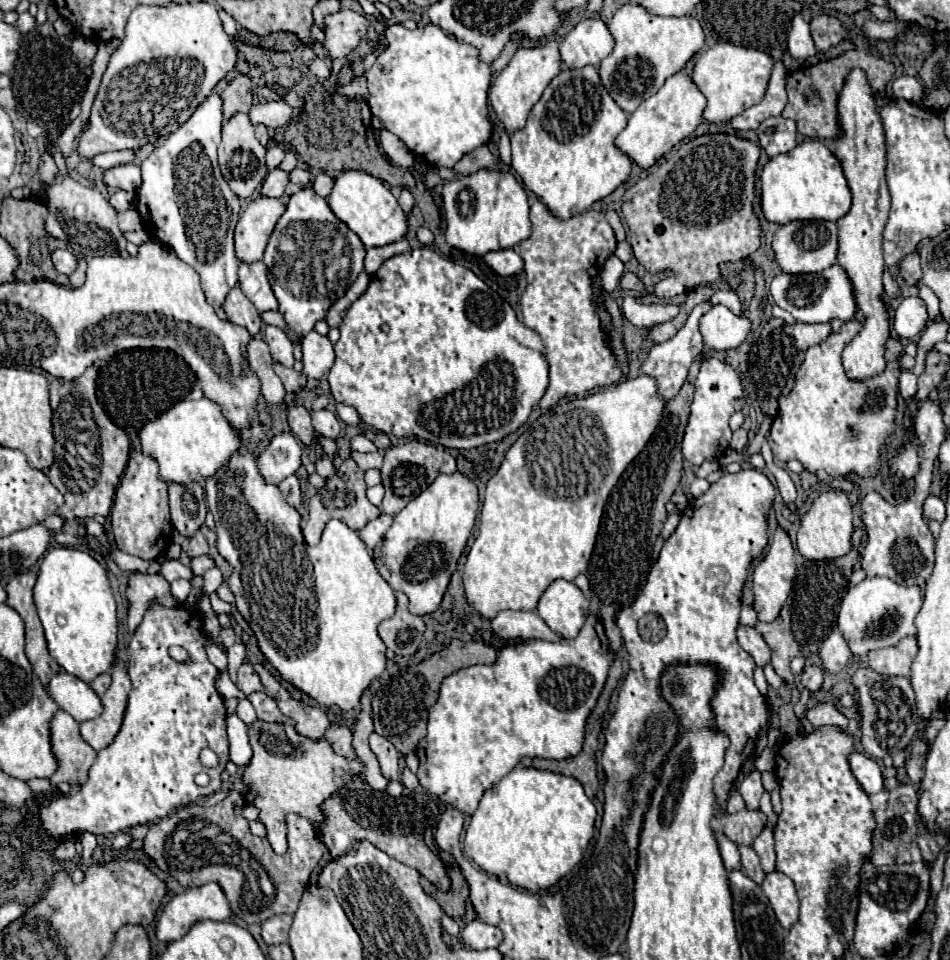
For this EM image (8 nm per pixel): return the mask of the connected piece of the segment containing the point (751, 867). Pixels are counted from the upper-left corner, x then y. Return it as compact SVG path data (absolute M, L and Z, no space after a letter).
M738 846L740 858L742 858L742 870L758 884L762 884L764 880L764 870L760 866L760 858L756 858L756 852L752 850L752 846Z

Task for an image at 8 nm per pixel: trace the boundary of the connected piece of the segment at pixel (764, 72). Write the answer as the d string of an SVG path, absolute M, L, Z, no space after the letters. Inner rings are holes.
M730 42L716 44L702 52L698 58L694 70L692 70L692 82L698 86L698 90L706 96L708 104L704 110L704 120L710 124L726 122L750 106L758 104L766 92L768 78L772 72L772 58L760 50L754 48L744 48L744 46L734 46Z

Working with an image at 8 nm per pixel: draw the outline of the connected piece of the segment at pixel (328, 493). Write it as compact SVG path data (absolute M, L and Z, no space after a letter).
M344 460L342 466L336 470L336 474L332 478L326 480L326 486L322 490L318 490L318 494L308 502L308 522L304 526L304 540L314 546L320 542L320 534L324 530L324 524L332 518L342 520L344 524L348 524L354 530L360 530L362 524L370 522L372 518L380 516L380 508L372 506L370 500L366 498L366 484L362 478L362 470L354 464L354 460Z

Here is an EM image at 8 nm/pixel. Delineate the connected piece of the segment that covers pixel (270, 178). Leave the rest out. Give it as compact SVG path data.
M274 168L266 174L258 192L260 192L260 196L268 196L268 198L282 198L286 182L288 182L288 172Z

